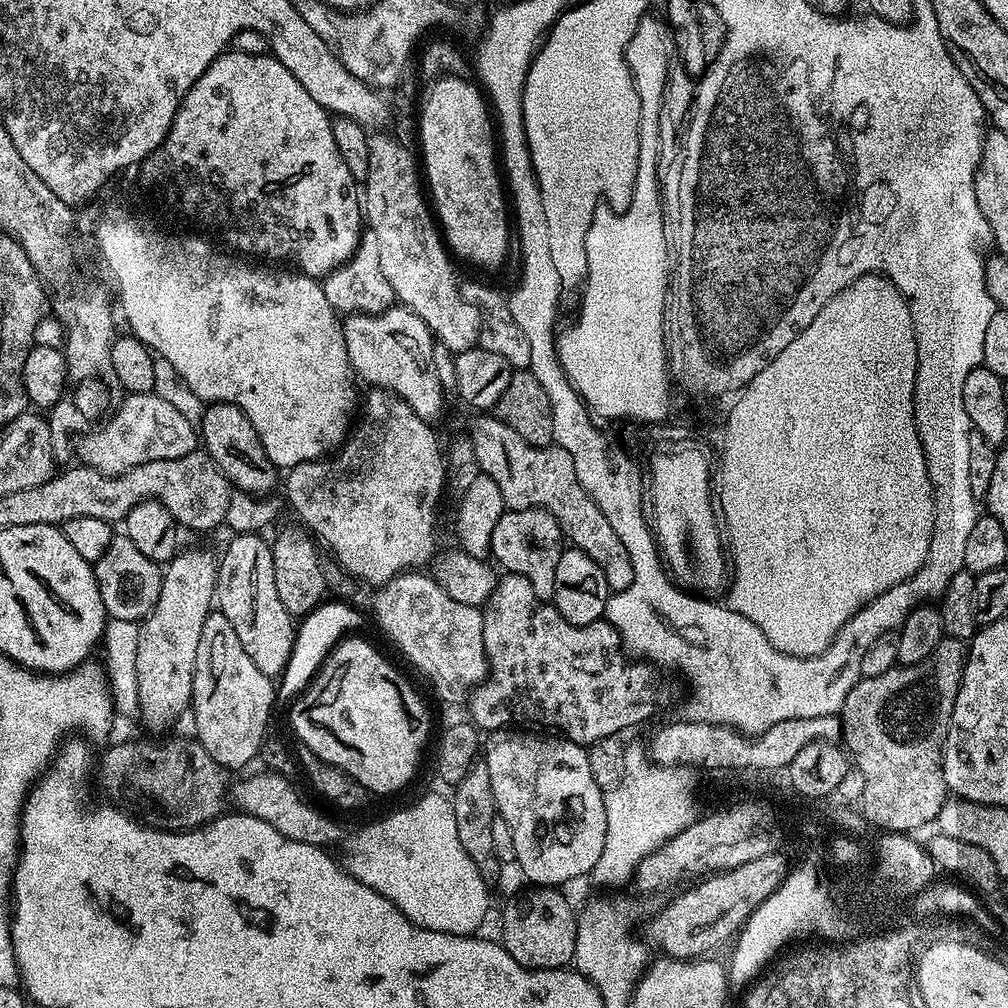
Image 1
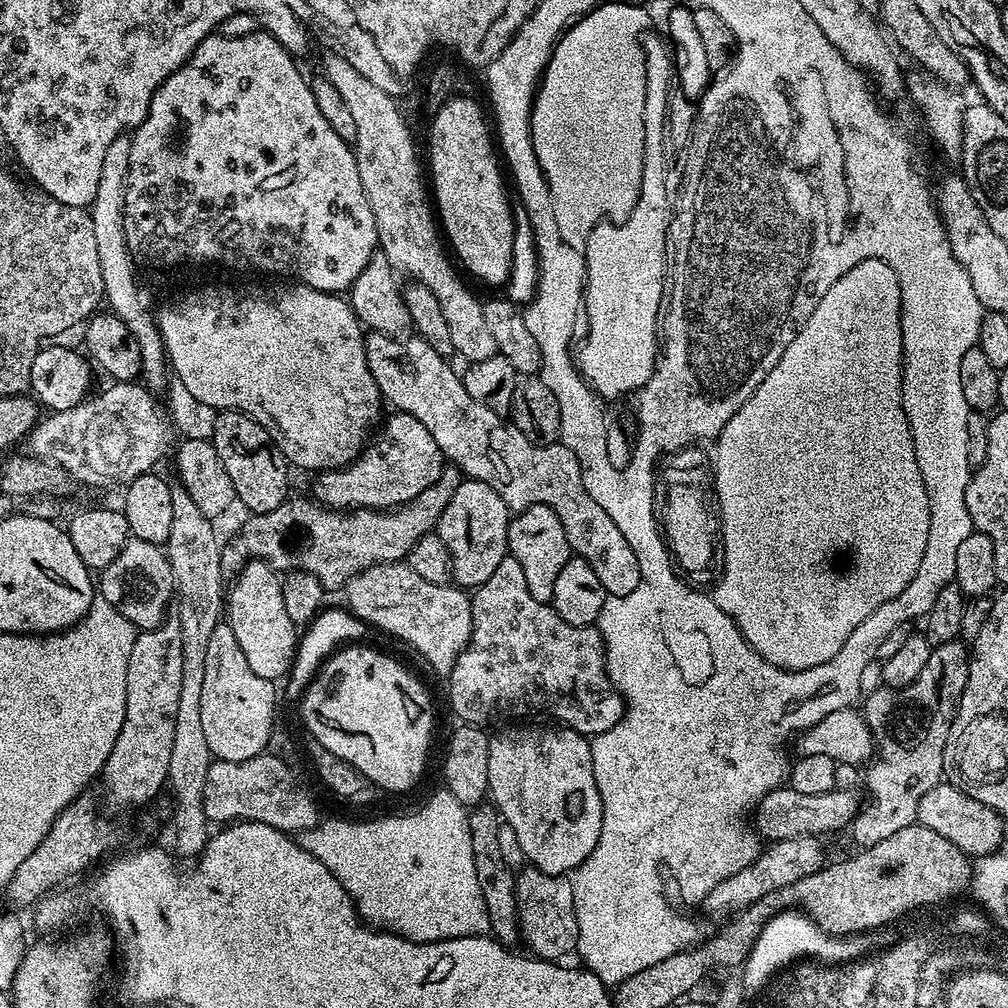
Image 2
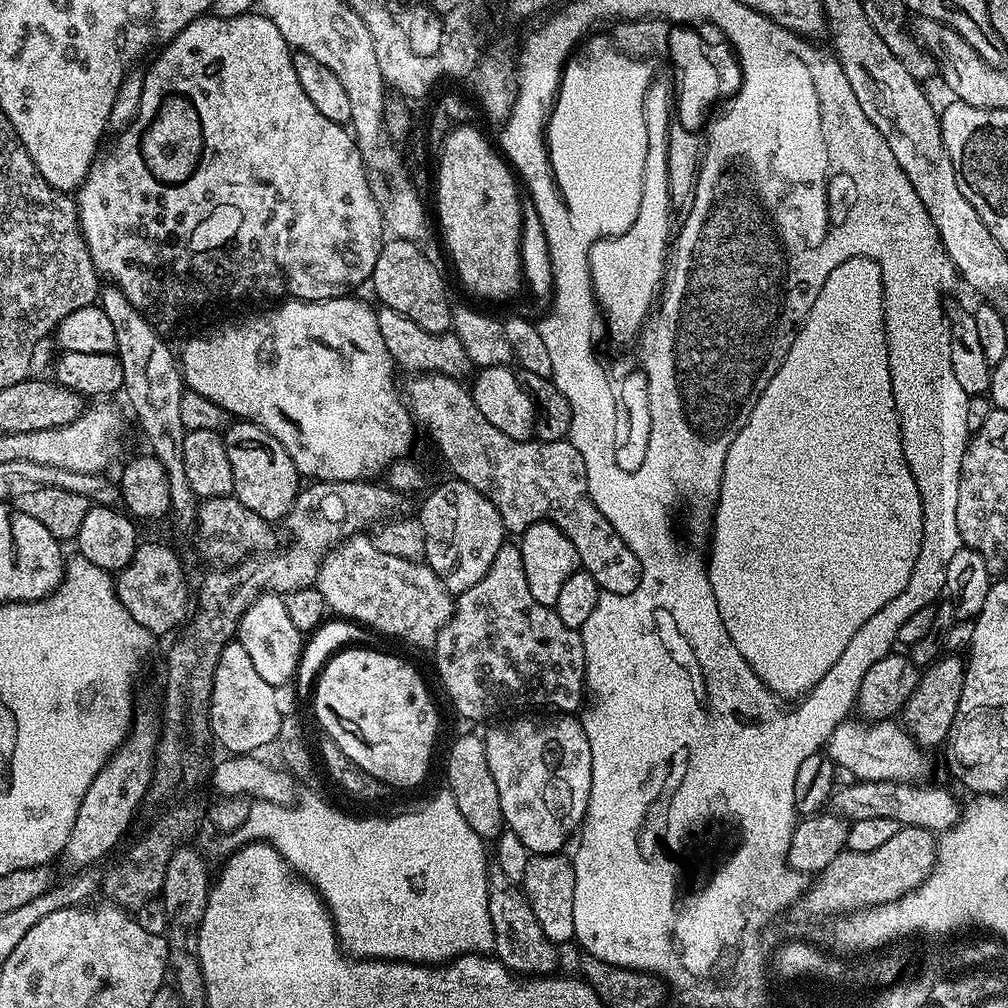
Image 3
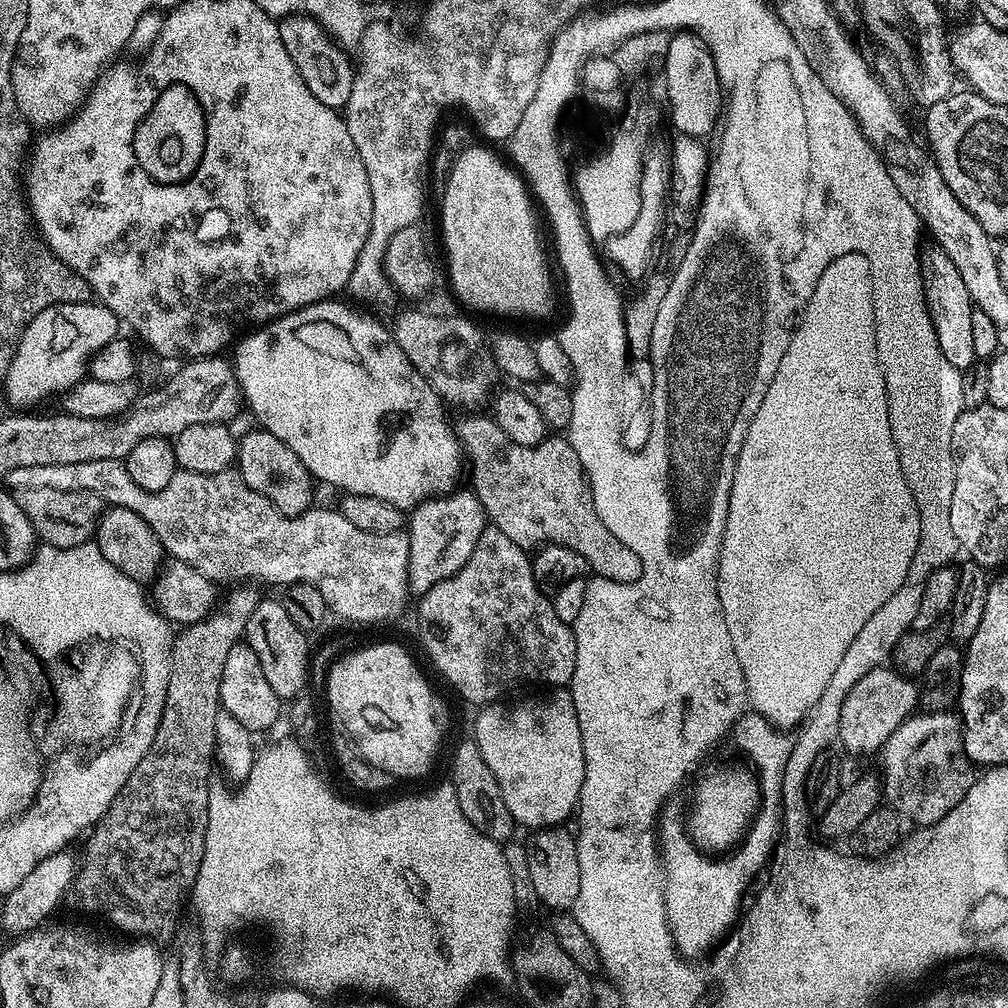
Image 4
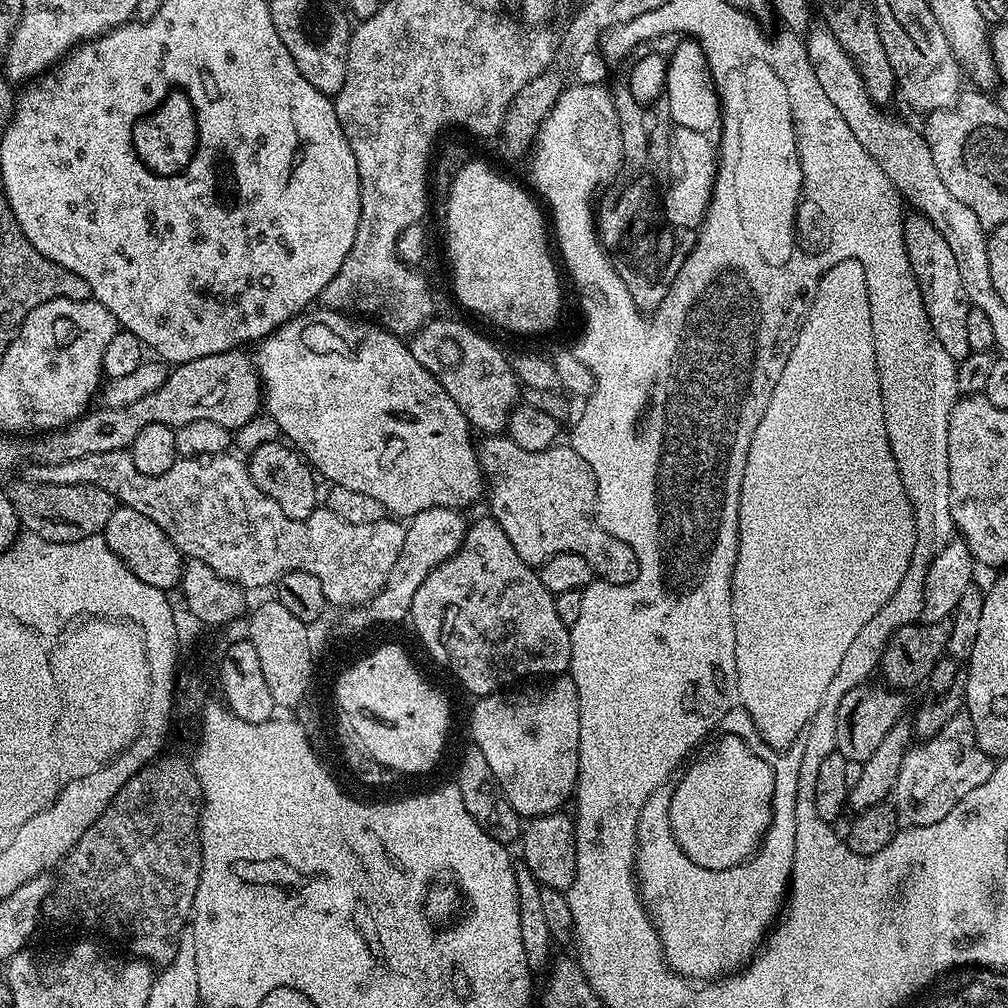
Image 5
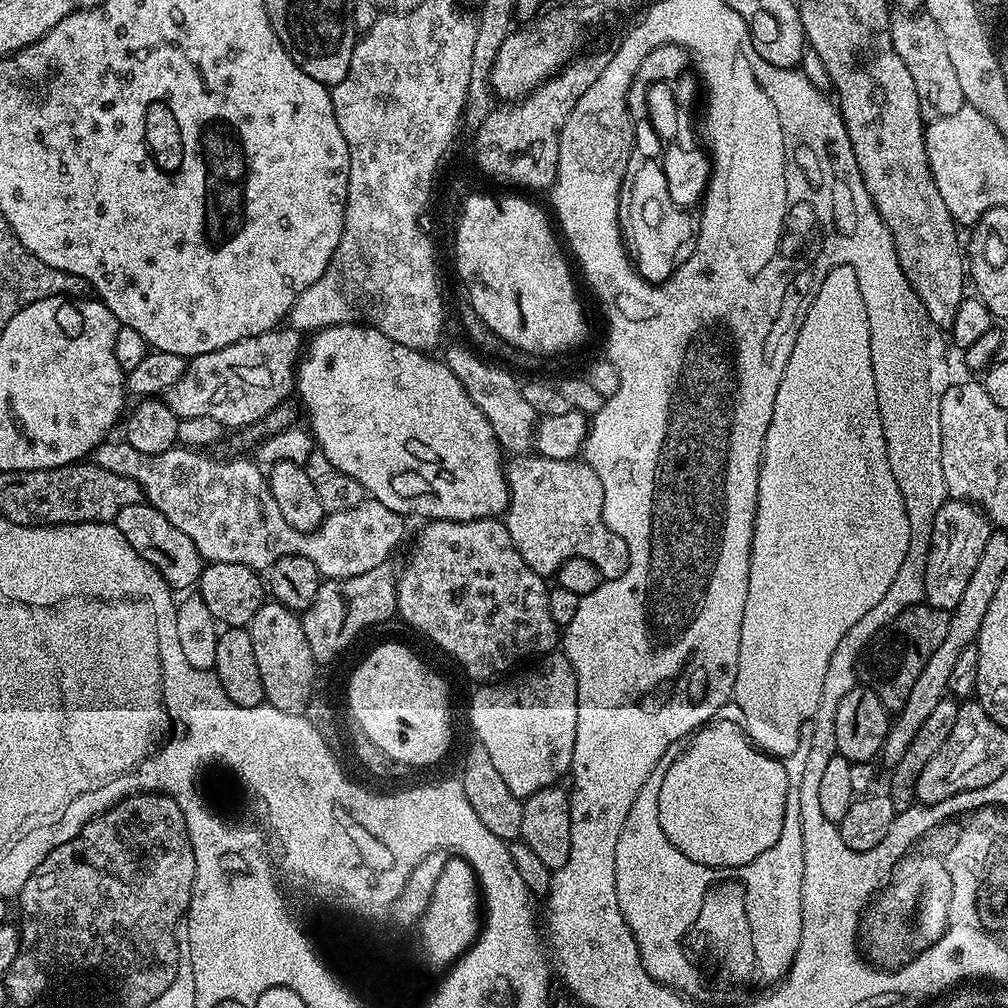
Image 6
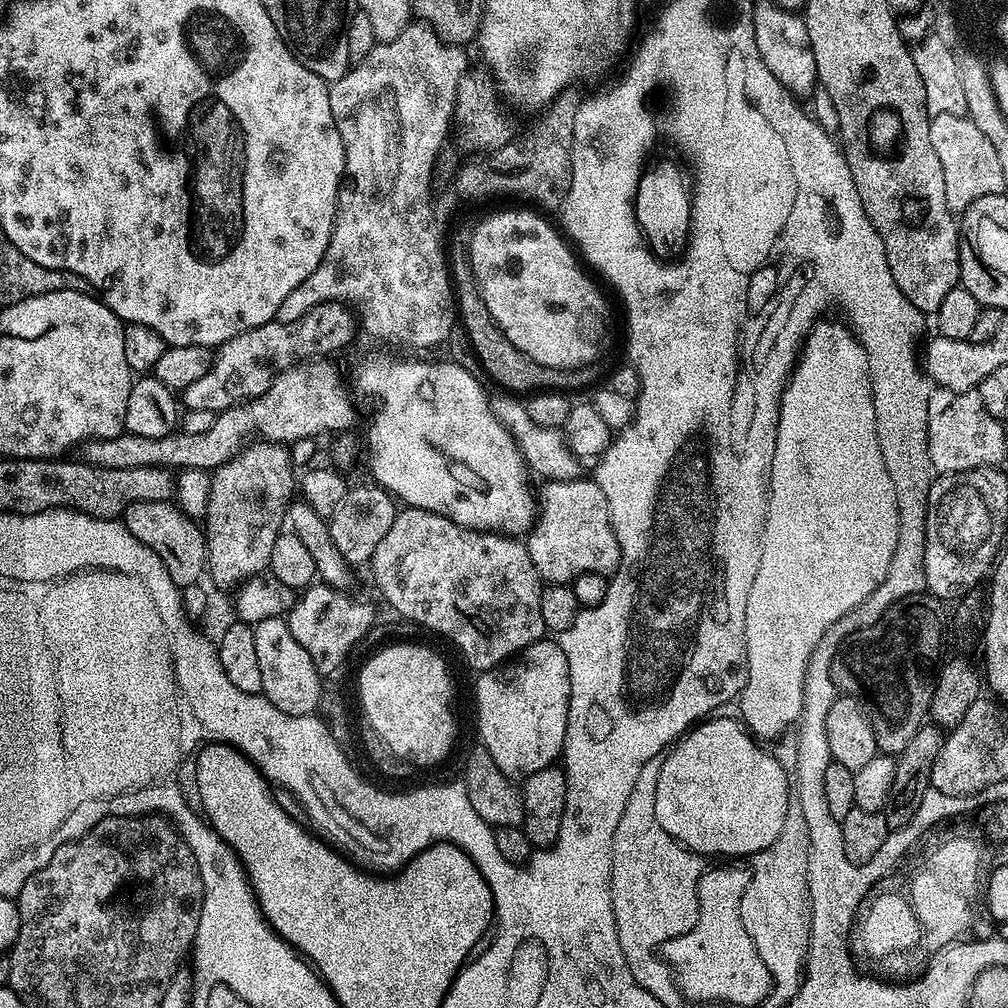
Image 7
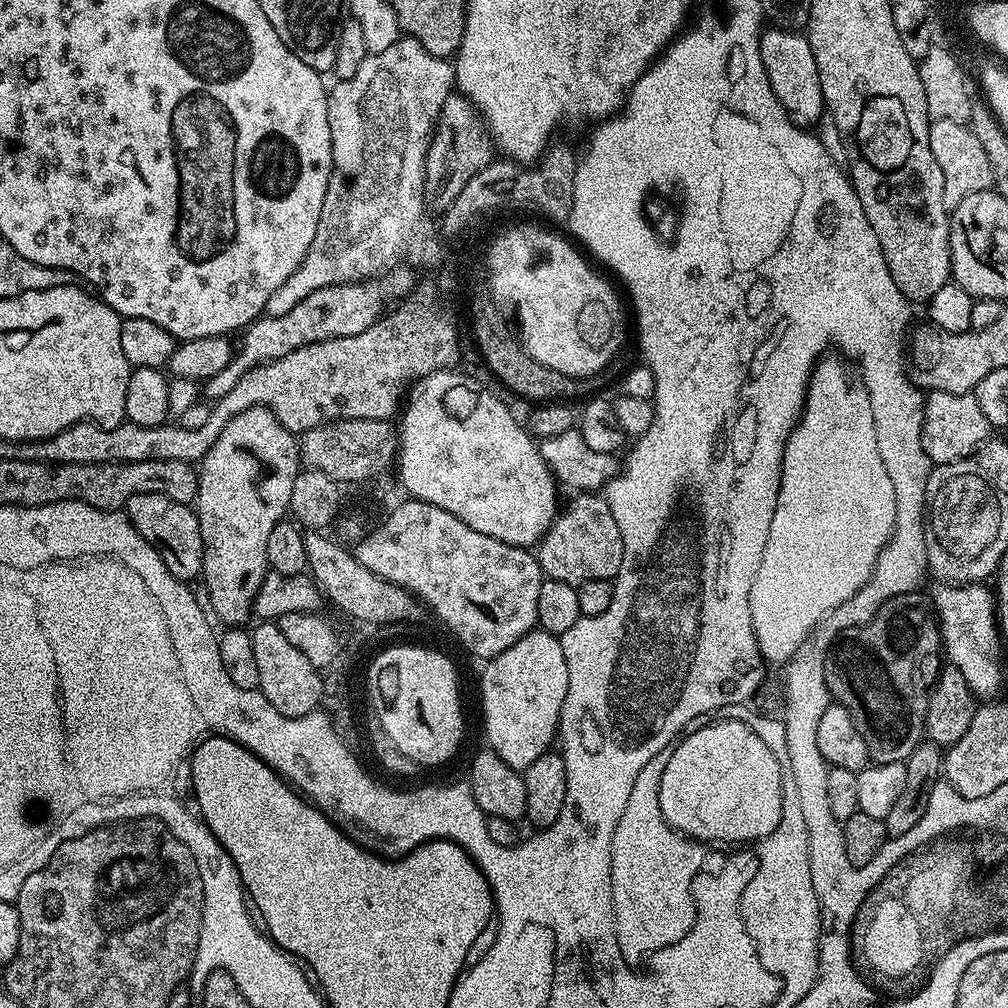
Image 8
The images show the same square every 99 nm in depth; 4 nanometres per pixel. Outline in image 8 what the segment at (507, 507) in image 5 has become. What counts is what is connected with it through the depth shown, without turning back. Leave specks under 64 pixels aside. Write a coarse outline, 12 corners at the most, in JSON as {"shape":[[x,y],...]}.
{"shape":[[576,494],[534,555],[549,580],[615,581],[622,534],[607,499]]}

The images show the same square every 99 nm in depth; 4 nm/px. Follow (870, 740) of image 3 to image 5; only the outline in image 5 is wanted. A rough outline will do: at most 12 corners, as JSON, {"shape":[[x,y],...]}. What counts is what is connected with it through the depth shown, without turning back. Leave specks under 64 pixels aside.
{"shape":[[966,714],[909,747],[897,813],[942,822],[990,778]]}

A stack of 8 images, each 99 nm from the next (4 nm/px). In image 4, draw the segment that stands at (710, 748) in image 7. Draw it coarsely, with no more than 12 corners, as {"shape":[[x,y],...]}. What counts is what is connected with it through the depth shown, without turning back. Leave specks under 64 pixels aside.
{"shape":[[755,775],[702,781],[686,824],[696,847],[731,849],[751,825]]}

